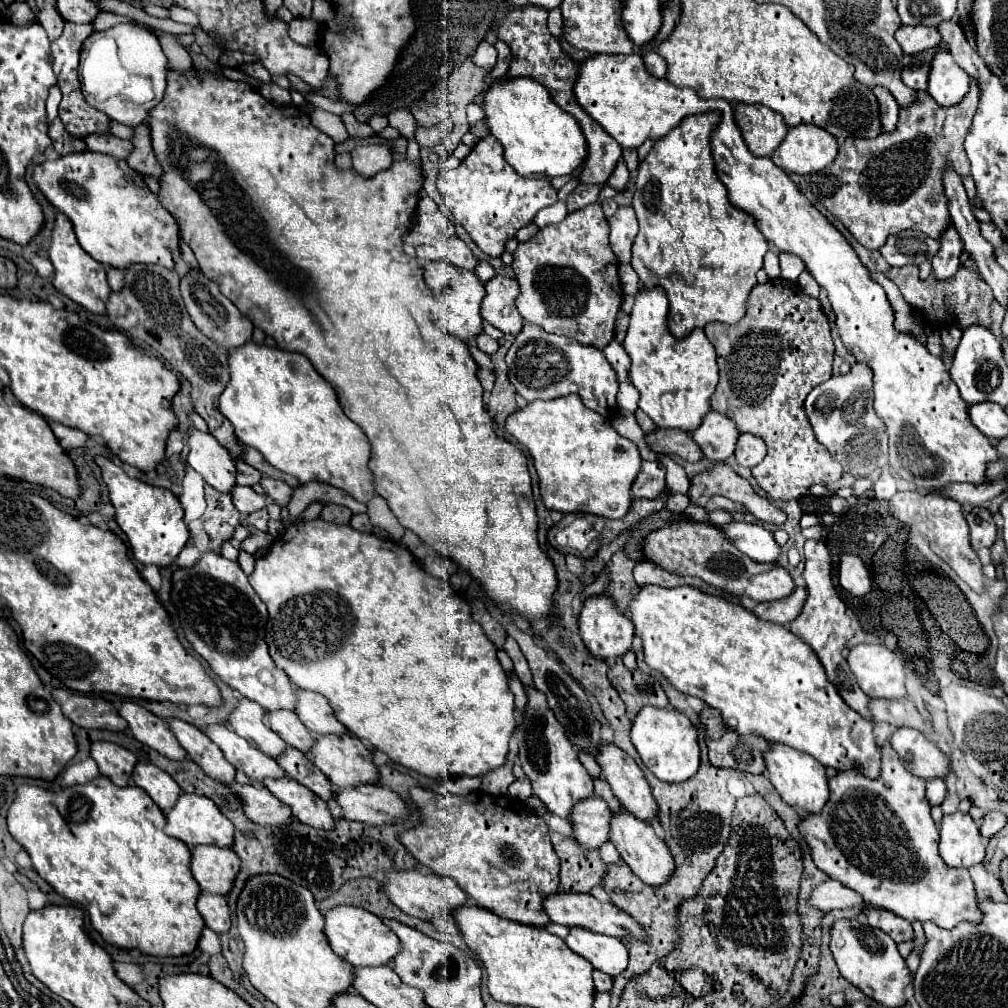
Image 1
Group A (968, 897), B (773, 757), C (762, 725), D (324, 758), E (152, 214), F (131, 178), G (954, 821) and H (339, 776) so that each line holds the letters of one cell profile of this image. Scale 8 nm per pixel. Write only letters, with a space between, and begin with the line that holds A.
A
B
C
D H
E F
G

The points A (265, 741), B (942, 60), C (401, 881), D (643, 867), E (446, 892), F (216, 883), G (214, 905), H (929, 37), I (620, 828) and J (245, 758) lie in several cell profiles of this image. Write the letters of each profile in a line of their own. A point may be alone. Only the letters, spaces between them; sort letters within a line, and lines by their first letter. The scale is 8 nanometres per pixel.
A
B
C E
D I
F
G
H
J

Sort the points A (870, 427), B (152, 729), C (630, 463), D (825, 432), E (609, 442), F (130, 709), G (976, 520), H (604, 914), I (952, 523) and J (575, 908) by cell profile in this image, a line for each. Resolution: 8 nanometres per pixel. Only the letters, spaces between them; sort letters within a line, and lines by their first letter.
A D
B F
C E
G
H J
I

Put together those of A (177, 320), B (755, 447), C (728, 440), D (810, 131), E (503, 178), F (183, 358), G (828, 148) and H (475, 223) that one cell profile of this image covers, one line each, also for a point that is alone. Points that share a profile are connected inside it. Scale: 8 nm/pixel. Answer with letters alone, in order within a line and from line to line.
A F
B
C
D G
E H

